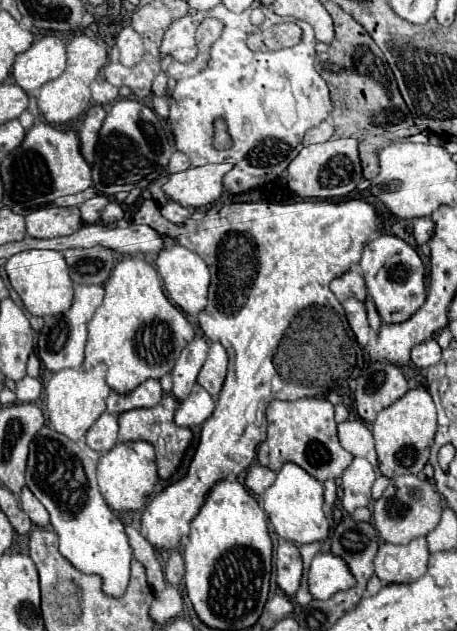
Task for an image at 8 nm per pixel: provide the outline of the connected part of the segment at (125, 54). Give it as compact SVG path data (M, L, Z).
M124 26L122 30L120 30L120 34L116 36L116 46L120 48L120 64L122 66L136 66L142 58L144 58L144 48L142 48L142 40L140 40L140 36L132 30L132 28L128 28L128 26Z

